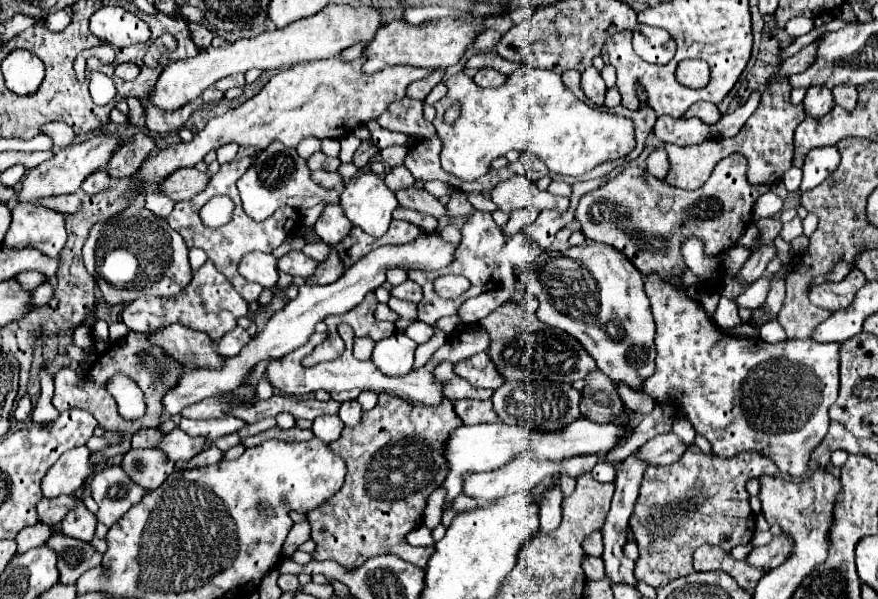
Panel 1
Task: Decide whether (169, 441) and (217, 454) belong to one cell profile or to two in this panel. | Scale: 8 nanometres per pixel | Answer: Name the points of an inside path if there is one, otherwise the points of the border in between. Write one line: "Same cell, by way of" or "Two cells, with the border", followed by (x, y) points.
Two cells, with the border (179, 464), (192, 459), (194, 456), (198, 455), (200, 452), (207, 449), (207, 446), (210, 443)

